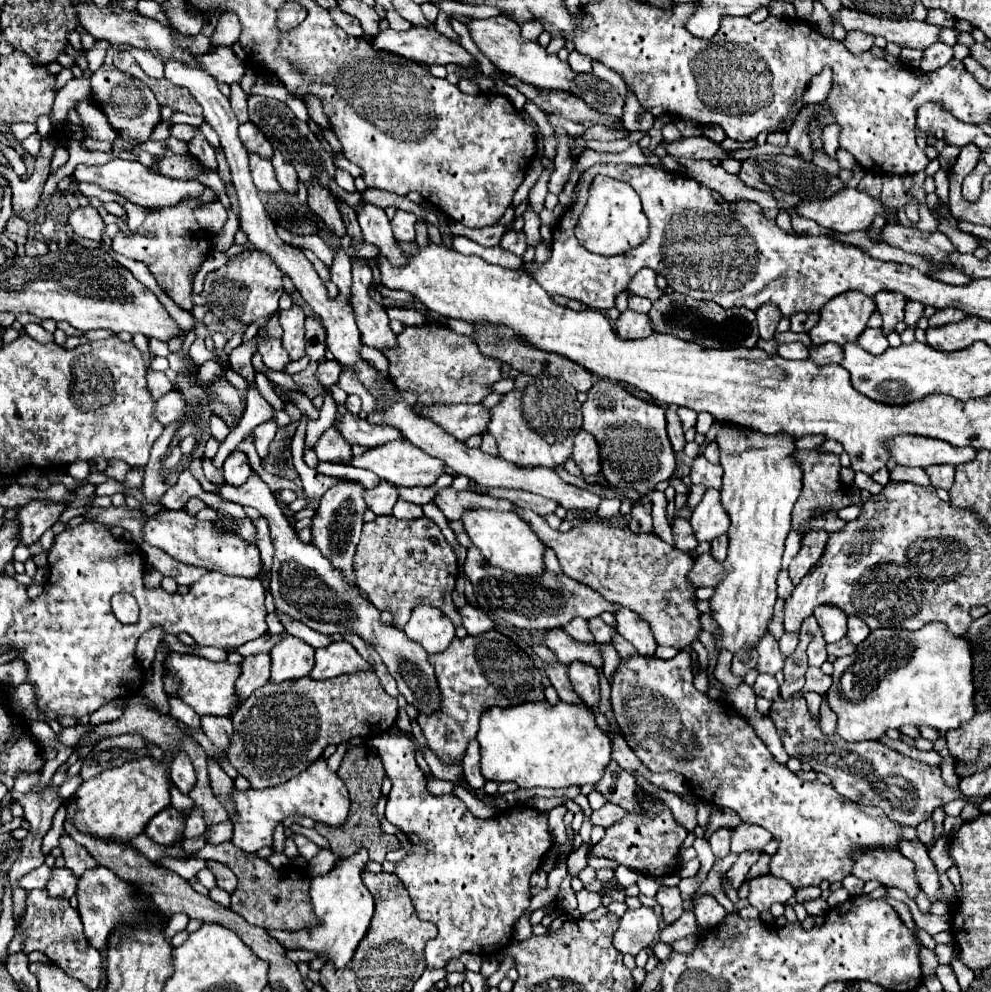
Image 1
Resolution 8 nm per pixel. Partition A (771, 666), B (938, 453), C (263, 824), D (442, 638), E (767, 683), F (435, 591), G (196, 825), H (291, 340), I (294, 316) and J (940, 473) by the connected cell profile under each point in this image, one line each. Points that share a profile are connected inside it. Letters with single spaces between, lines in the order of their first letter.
A
B
C
D
E
F
G
H I
J

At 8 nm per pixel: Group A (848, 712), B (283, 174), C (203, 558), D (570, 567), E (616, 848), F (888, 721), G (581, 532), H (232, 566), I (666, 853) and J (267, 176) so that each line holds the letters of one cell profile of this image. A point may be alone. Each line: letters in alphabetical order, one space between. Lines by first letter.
A F
B
C H
D G
E I
J

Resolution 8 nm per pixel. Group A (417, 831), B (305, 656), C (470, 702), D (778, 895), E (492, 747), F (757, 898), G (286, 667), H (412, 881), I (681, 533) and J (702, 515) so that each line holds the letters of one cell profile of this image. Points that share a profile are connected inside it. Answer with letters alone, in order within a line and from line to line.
A H
B G
C
D F
E
I
J

